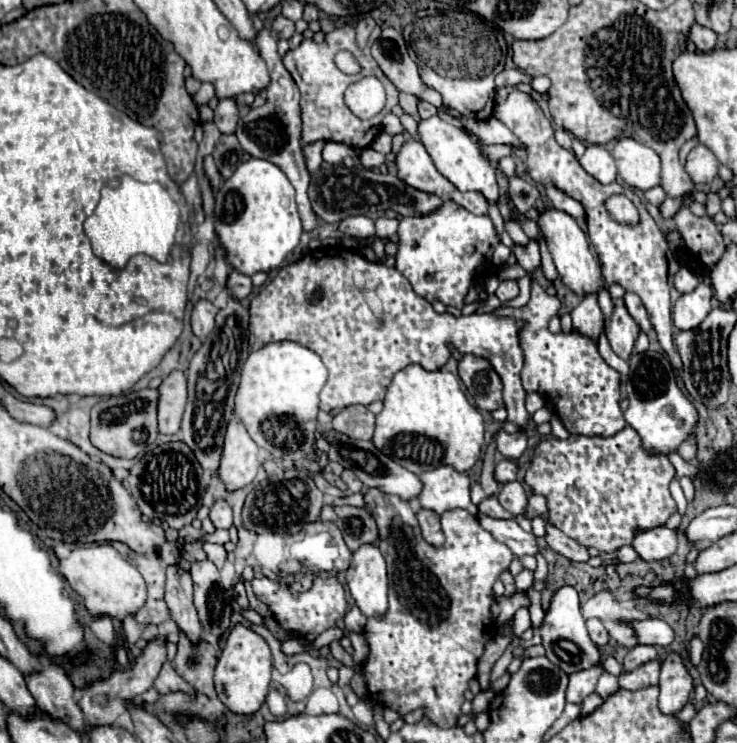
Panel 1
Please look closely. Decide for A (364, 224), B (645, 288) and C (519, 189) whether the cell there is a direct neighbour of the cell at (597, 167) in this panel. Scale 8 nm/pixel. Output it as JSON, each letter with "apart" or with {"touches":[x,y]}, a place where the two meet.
{"A":"apart","B":{"touches":[592,176]},"C":"apart"}

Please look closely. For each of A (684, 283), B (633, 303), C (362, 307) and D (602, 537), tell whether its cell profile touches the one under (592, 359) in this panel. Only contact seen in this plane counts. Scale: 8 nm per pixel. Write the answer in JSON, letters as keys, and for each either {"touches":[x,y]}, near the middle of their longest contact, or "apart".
{"A":"apart","B":"apart","C":{"touches":[519,345]},"D":{"touches":[599,435]}}

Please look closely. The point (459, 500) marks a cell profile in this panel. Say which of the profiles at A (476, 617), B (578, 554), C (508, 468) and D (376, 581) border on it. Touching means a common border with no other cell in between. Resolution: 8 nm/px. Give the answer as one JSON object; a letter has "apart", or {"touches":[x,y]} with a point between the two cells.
{"A":{"touches":[459,508]},"B":"apart","C":"apart","D":"apart"}

